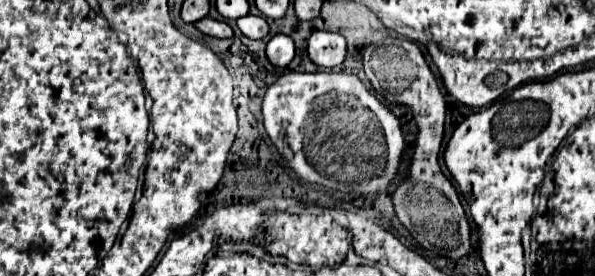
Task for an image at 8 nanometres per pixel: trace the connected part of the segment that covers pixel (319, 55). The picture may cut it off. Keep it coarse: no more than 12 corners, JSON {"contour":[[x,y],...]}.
{"contour":[[313,31],[309,57],[319,67],[339,67],[347,55],[345,37]]}

